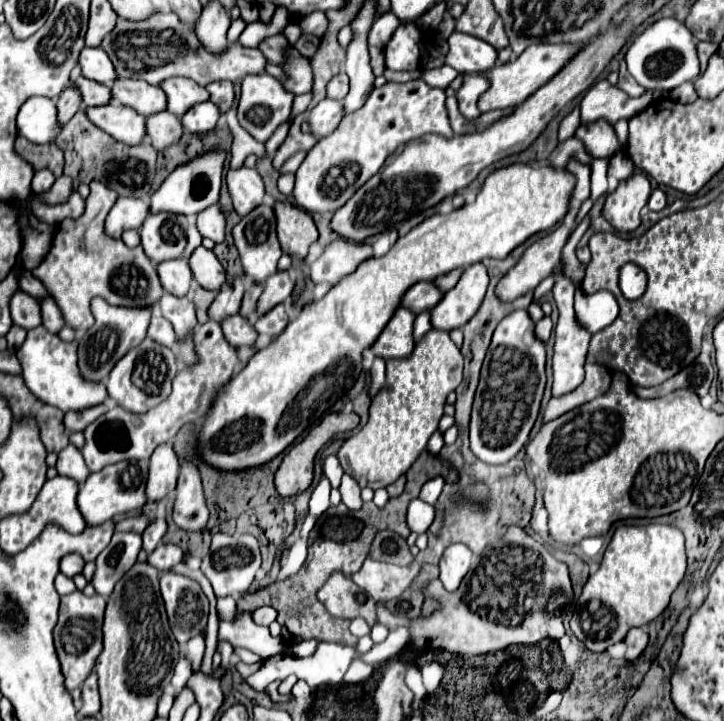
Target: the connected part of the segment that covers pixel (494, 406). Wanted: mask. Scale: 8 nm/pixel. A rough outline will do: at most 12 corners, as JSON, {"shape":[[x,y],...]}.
{"shape":[[527,310],[495,328],[469,422],[473,454],[511,460],[539,414],[545,346]]}

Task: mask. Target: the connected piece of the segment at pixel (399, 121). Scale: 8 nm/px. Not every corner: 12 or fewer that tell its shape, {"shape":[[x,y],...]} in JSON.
{"shape":[[375,88],[309,150],[293,198],[339,210],[401,144],[453,136],[445,90]]}

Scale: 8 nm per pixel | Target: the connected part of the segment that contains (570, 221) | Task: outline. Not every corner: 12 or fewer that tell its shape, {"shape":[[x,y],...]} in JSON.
{"shape":[[579,206],[497,282],[501,302],[535,290],[561,260]]}

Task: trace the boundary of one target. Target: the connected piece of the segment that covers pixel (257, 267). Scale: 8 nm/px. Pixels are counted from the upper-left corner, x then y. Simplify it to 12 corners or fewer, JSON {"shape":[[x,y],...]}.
{"shape":[[259,206],[233,228],[245,276],[277,272],[275,214]]}

